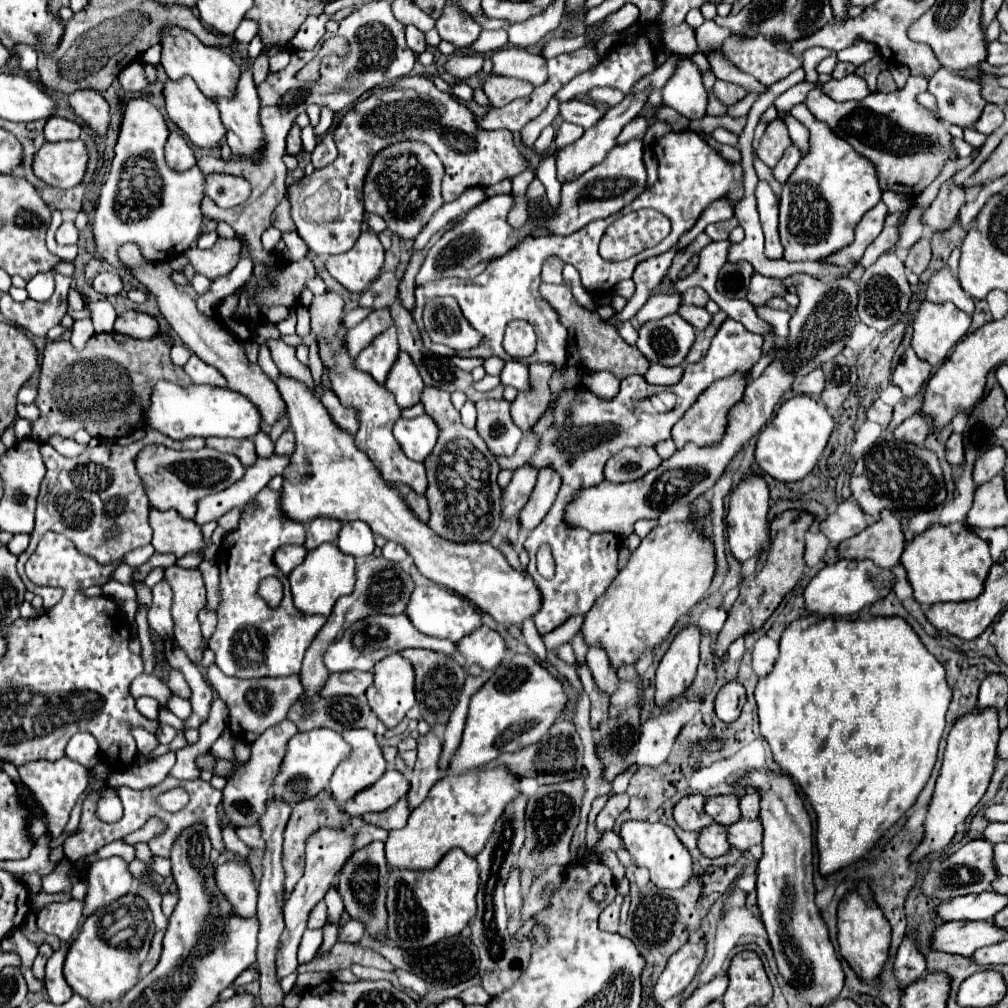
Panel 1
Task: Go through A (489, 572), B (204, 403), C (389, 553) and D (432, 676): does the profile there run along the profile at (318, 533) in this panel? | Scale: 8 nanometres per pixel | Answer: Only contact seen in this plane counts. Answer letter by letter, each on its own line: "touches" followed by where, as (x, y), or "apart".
A: touches (326, 516)
B: apart
C: apart
D: apart

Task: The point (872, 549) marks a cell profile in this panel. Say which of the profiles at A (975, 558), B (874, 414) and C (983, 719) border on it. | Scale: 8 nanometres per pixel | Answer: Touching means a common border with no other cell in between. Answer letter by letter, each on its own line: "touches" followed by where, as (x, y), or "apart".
A: touches (902, 552)
B: apart
C: apart

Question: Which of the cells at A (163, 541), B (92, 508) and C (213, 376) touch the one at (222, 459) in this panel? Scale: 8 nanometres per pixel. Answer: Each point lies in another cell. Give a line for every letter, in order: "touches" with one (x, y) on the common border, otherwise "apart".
A: touches (174, 509)
B: touches (141, 477)
C: apart

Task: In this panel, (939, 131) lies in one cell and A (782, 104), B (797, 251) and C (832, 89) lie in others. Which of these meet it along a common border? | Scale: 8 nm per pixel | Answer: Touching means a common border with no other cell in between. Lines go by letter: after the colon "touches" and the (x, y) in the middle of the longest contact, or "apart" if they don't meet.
A: touches (808, 92)
B: touches (847, 142)
C: touches (838, 100)

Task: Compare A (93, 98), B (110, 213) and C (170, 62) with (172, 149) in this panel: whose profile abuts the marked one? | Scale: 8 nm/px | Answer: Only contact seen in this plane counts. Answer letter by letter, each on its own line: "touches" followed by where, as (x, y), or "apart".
A: apart
B: touches (166, 160)
C: apart

